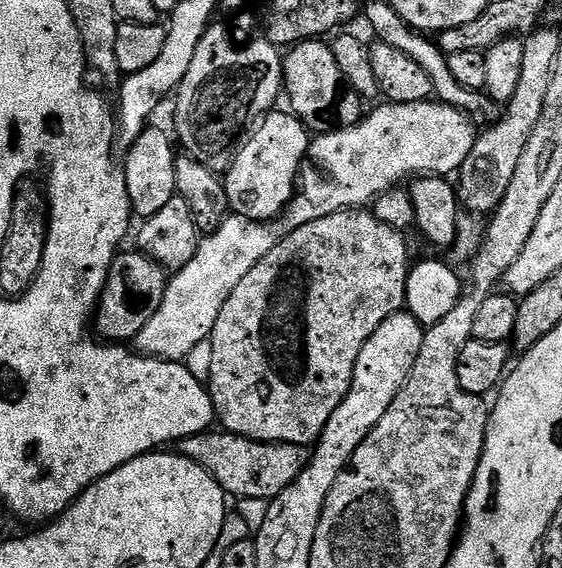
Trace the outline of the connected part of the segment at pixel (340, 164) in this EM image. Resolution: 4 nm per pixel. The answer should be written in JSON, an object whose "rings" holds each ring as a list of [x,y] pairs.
{"rings":[[[434,99],[408,104],[383,102],[380,105],[380,108],[373,109],[371,113],[368,111],[359,123],[339,126],[336,132],[324,131],[319,134],[324,136],[316,135],[312,139],[311,145],[307,147],[307,156],[303,159],[303,167],[299,170],[295,199],[287,205],[282,216],[265,221],[231,214],[216,232],[206,233],[200,239],[199,249],[197,254],[193,254],[193,259],[185,262],[185,266],[168,279],[161,310],[157,310],[157,314],[145,322],[141,334],[137,334],[133,342],[134,351],[145,356],[155,356],[159,360],[186,361],[189,350],[193,350],[197,342],[210,337],[217,322],[217,314],[221,314],[221,306],[229,302],[229,294],[237,290],[241,278],[245,278],[245,274],[249,274],[249,270],[253,270],[253,266],[257,266],[257,262],[261,262],[261,258],[265,258],[265,254],[269,254],[269,250],[273,250],[273,246],[277,246],[293,230],[309,222],[317,222],[317,218],[325,218],[329,214],[362,209],[381,193],[402,185],[408,178],[450,177],[458,173],[465,158],[469,158],[469,150],[473,150],[475,145],[477,127],[475,128],[476,121],[466,112]]]}

